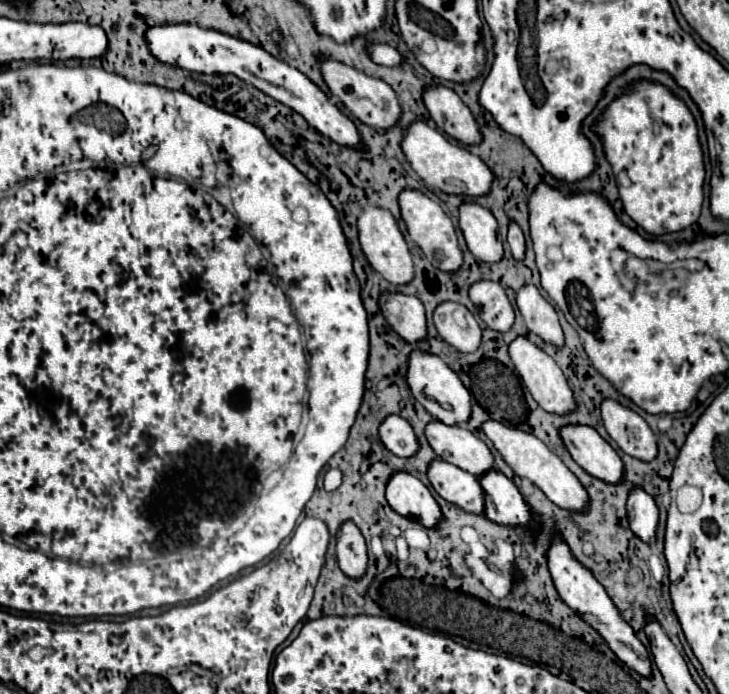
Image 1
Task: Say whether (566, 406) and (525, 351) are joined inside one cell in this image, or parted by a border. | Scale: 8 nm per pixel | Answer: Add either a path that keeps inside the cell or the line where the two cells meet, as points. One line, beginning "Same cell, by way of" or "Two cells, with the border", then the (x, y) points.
Same cell, by way of (550, 378)

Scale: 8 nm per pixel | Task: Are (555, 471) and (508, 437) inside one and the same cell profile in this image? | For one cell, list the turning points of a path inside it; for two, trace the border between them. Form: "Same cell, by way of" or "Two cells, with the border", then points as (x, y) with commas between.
Same cell, by way of (526, 463)

